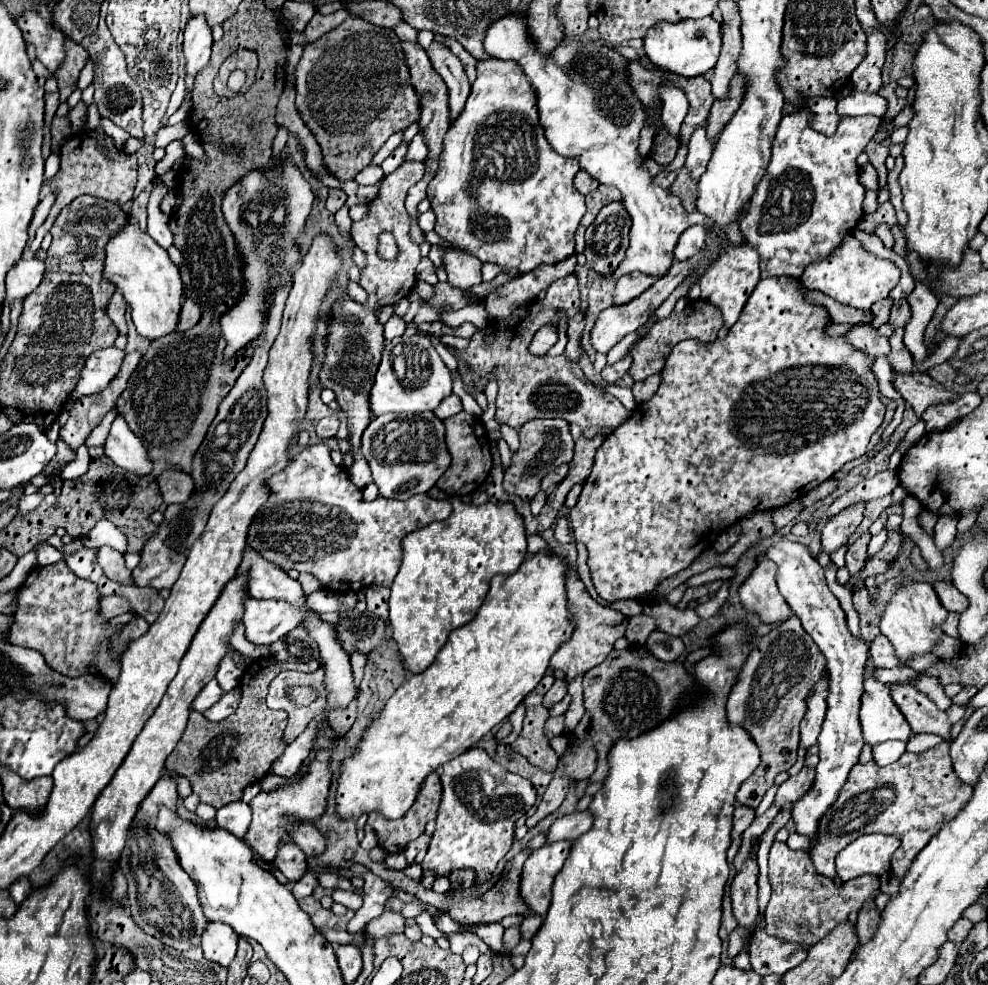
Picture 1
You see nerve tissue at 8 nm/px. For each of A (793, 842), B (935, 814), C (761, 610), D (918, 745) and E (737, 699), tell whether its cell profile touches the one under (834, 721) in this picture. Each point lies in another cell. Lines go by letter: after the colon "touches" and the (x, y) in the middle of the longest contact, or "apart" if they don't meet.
A: touches (806, 835)
B: touches (832, 804)
C: touches (777, 583)
D: apart
E: touches (814, 642)

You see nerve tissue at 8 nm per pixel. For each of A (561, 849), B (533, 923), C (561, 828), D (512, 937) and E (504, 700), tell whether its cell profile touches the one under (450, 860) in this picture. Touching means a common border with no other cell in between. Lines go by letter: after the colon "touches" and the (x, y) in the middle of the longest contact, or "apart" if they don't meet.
A: apart
B: apart
C: apart
D: apart
E: touches (455, 758)

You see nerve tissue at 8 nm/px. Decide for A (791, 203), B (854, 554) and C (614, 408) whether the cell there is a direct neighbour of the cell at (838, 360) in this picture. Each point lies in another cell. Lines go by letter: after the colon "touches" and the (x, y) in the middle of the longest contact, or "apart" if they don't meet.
A: touches (781, 275)
B: apart
C: touches (619, 427)

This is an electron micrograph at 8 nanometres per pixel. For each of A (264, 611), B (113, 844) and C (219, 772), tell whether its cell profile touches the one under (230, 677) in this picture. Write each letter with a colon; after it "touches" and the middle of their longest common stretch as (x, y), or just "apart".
A: apart
B: touches (220, 664)
C: touches (240, 678)

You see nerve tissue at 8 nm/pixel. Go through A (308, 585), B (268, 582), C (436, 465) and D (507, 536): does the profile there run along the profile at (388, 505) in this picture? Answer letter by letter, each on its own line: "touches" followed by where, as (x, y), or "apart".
A: touches (313, 576)
B: touches (266, 558)
C: touches (401, 499)
D: touches (412, 532)

